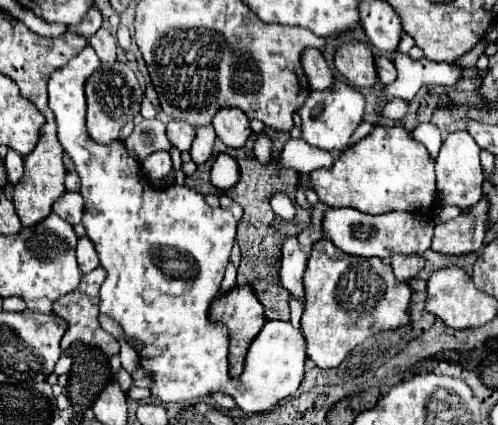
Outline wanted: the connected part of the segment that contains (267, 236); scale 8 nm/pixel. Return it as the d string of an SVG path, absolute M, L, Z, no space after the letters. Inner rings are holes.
M249 138L249 142L243 148L225 148L225 152L237 160L239 172L241 172L237 186L225 190L225 194L237 204L241 204L241 208L245 210L241 224L237 226L237 244L241 246L241 264L237 268L237 284L249 282L255 288L257 298L265 306L267 320L273 320L273 318L289 320L289 306L287 306L289 292L279 282L279 266L281 266L281 244L287 238L287 234L283 232L283 226L309 226L309 212L303 210L295 202L295 186L299 180L299 172L293 168L283 168L275 160L269 166L259 164L253 156L253 138ZM277 192L285 192L293 200L293 206L295 206L293 220L283 220L281 216L273 212L269 202L273 194Z

